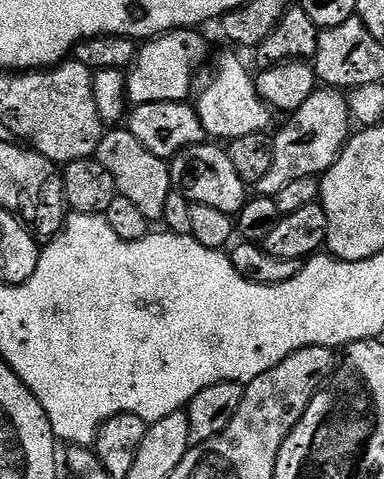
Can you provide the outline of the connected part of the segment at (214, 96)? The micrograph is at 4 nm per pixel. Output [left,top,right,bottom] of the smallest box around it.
[195,54,271,140]

